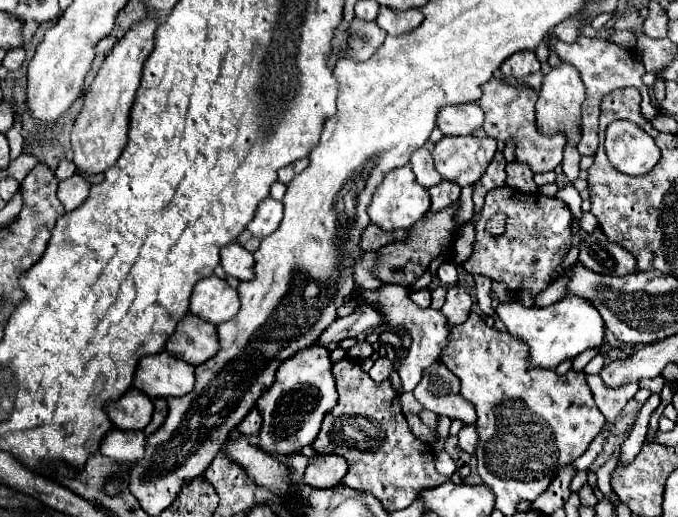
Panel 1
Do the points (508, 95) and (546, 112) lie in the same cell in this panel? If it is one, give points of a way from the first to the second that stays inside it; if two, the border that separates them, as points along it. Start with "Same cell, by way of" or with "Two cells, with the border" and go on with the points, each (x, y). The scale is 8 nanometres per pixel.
Two cells, with the border (538, 91), (538, 100), (535, 104), (537, 130), (541, 134), (544, 134), (545, 136), (555, 137), (557, 134), (563, 135), (568, 140), (568, 143)

